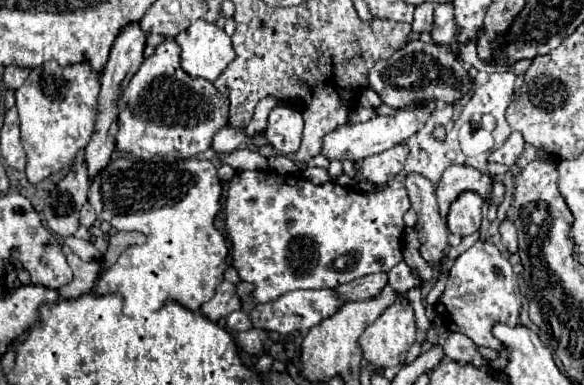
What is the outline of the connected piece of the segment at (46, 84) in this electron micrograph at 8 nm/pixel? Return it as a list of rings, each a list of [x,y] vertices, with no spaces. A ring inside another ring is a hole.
[[[48,62],[34,68],[26,82],[16,90],[16,110],[22,116],[22,144],[28,154],[26,176],[32,184],[70,166],[76,154],[88,144],[96,120],[98,90],[100,80],[94,76],[88,62],[72,66]]]

